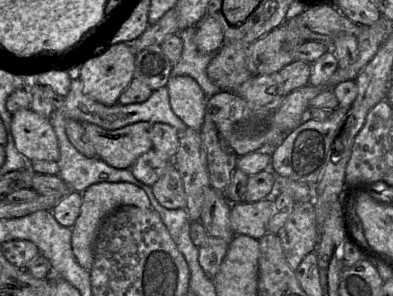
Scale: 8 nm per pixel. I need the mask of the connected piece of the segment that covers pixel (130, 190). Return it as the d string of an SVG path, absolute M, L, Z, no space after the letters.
M99 182L90 185L82 192L80 213L72 229L72 250L78 264L91 271L94 262L94 246L98 229L103 218L114 209L123 205L133 205L141 209L152 208L146 192L128 182Z

